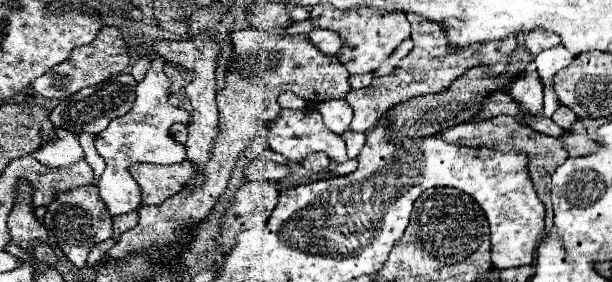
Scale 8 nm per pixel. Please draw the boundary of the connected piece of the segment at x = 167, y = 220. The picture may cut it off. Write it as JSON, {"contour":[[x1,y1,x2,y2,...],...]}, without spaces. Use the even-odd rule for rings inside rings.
{"contour":[[247,28,239,32,231,32,229,36,233,54,225,74,225,88,217,92,217,108,219,108,219,140,213,144,211,160,205,166,205,182,197,190,177,192,163,204,141,206,139,208,139,224,129,232,121,234,117,246,107,252,109,260,121,260,131,252,141,252,145,248,161,248,177,240,177,230,183,224,197,224,205,220,215,200,225,192,231,172,235,168,241,152,251,144,253,138,259,136,263,128,267,128,279,116,281,108,277,104,277,96,281,92,293,92,295,96,305,98,307,102,325,102,345,98,349,88,349,72,337,62,337,56,327,56,319,52,313,44,307,42,305,34,299,36,273,36,257,28]]}

